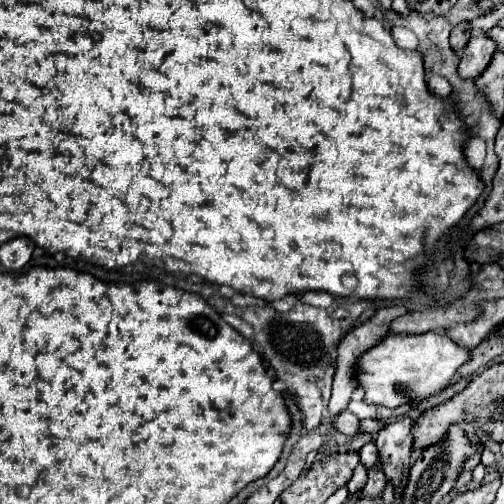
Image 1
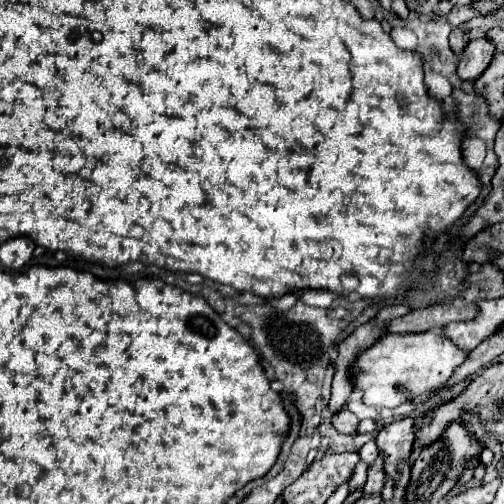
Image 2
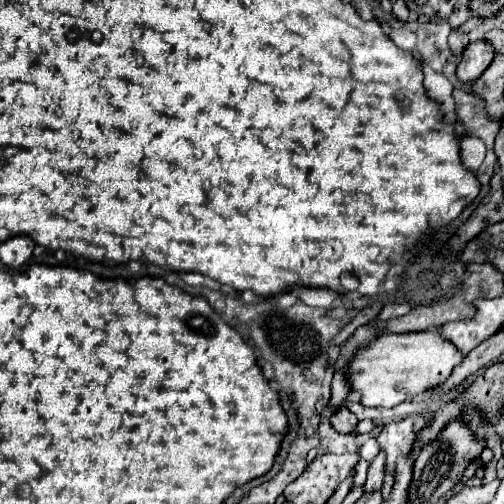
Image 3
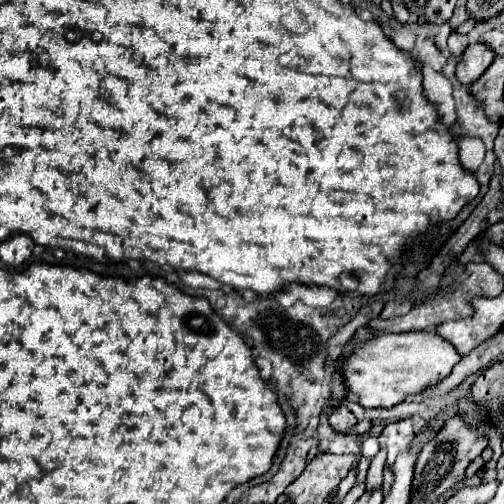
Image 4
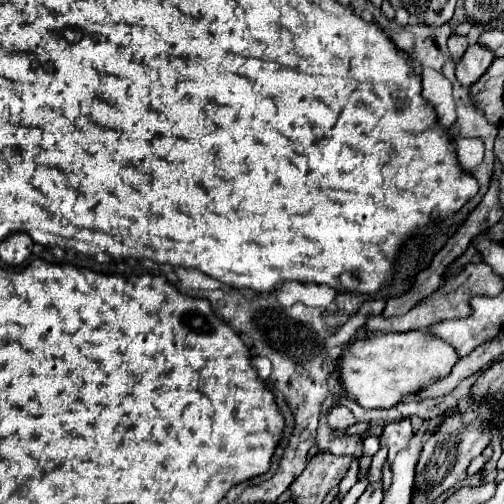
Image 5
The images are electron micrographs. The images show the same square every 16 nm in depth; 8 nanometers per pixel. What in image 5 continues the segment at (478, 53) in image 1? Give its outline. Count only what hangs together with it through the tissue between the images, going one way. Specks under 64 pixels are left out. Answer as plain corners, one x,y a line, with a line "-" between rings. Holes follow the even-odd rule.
470,44
456,66
456,78
462,86
472,86
492,64
494,56
482,44

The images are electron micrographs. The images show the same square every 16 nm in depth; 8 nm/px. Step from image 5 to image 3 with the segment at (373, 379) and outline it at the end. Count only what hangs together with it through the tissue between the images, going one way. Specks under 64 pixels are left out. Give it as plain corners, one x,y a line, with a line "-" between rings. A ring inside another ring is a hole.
436,330
408,332
408,334
382,334
364,350
356,352
348,364
348,382
352,390
362,392
364,406
394,408
408,398
422,396
428,390
444,384
452,370
464,360
464,352
452,346
450,340
442,338

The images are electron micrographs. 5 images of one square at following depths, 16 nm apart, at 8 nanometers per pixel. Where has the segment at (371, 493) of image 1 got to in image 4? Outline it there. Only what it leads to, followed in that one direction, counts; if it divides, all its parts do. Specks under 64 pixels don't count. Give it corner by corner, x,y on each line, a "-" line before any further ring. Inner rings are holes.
380,448
380,452
374,456
370,470
368,470
368,480
366,480
366,490
374,490
382,486
382,472
384,472
384,464
386,464
386,450

